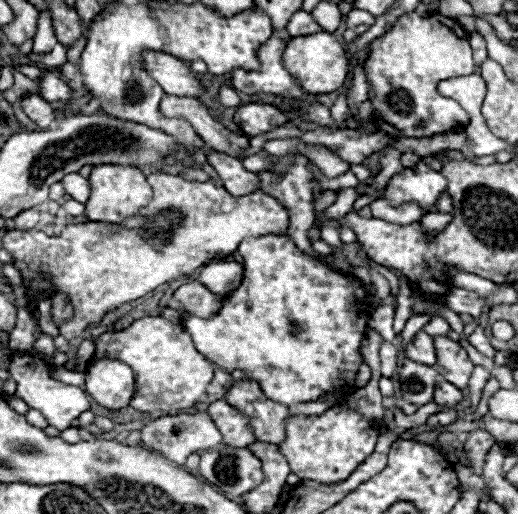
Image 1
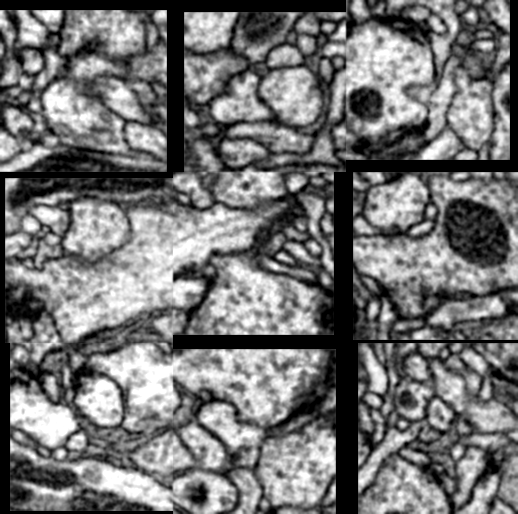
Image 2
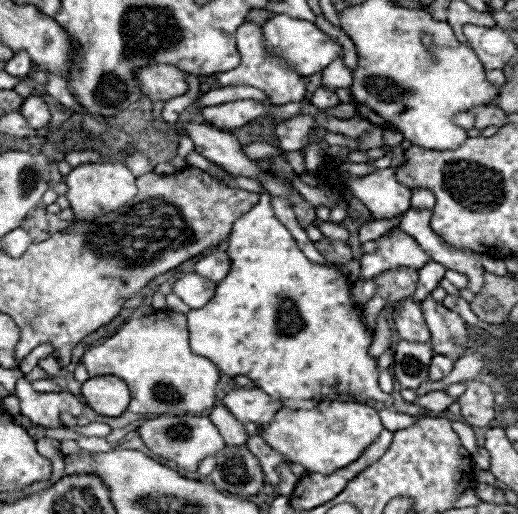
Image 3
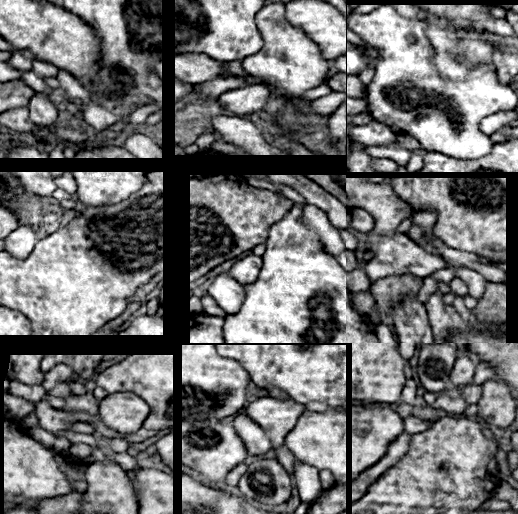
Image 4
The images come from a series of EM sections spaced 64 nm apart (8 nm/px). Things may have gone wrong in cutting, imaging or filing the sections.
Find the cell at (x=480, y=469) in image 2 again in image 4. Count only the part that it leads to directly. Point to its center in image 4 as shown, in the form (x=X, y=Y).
(x=498, y=405)

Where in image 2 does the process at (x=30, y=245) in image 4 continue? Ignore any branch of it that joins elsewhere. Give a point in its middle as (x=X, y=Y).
(x=10, y=246)

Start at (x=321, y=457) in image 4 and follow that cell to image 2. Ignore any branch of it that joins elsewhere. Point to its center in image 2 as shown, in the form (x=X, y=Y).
(x=295, y=471)

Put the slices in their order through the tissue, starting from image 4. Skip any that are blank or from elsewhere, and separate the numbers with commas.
4, 3, 1, 2

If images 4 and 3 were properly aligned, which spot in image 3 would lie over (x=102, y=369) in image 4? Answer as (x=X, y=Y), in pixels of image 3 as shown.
(x=81, y=353)

